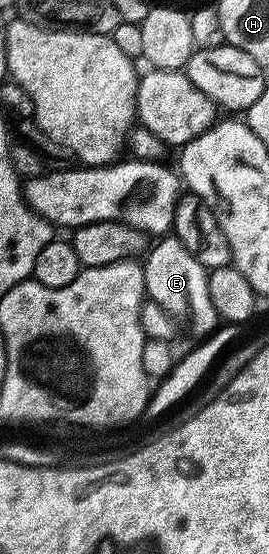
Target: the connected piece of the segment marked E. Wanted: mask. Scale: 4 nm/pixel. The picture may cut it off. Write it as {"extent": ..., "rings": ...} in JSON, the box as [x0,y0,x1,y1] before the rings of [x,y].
{"extent":[143,236,217,335],"rings":[[[165,236],[158,242],[161,243],[153,251],[148,251],[149,259],[144,259],[143,262],[146,295],[176,319],[186,318],[193,325],[195,333],[208,335],[211,330],[209,318],[216,319],[217,313],[211,304],[208,289],[203,285],[207,278],[205,267],[199,264],[199,260],[195,260],[191,252],[187,252],[187,248],[183,248],[176,236]]]}

